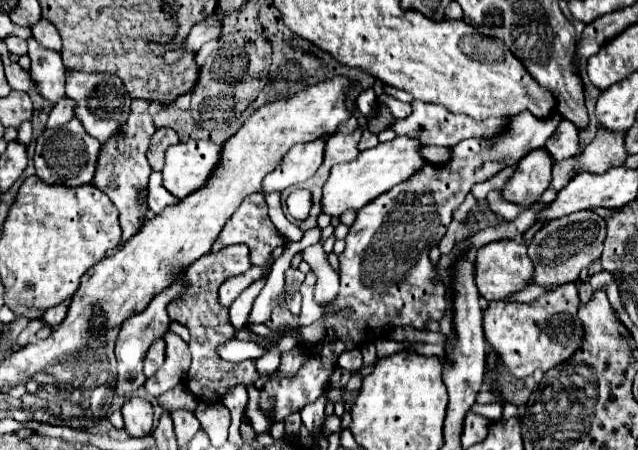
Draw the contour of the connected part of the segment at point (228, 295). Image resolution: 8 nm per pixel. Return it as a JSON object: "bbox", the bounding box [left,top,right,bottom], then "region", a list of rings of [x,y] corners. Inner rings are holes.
{"bbox":[219,266,264,307],"region":[[[252,266],[242,275],[228,278],[219,288],[219,302],[225,307],[230,307],[235,299],[253,282],[263,276],[264,269]]]}

